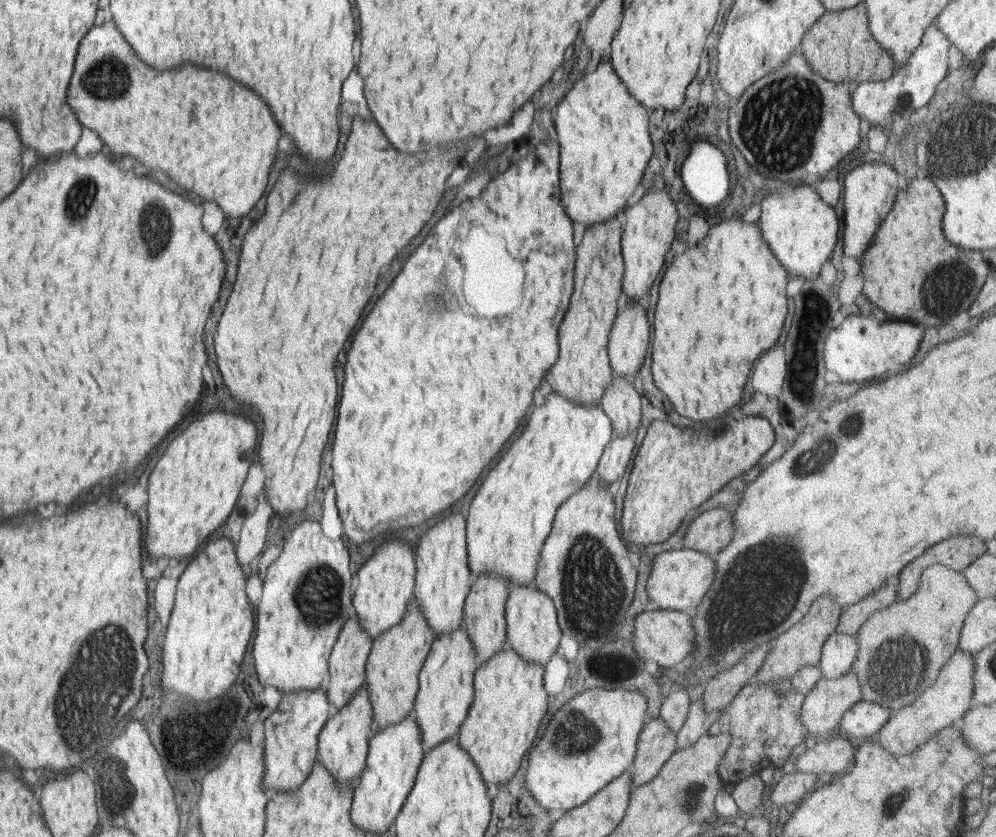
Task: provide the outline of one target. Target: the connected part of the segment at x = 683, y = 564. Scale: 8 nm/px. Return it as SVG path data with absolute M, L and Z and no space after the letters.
M672 549L656 556L646 590L651 602L656 602L661 609L692 614L713 586L715 572L714 556L694 549Z

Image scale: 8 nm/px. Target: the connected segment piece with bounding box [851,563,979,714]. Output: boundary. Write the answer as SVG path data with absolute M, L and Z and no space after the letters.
M931 563L923 571L919 587L914 594L873 612L856 634L859 651L857 659L851 666L863 690L862 701L884 705L884 708L889 708L892 714L896 710L906 708L906 705L914 704L915 697L926 692L926 689L935 683L941 667L959 648L959 638L965 618L978 599L977 592L962 571Z

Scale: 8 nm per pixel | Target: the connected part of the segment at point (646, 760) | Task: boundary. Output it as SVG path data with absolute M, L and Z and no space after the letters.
M660 718L649 720L638 736L634 763L630 768L633 786L642 786L654 779L677 750L676 733Z

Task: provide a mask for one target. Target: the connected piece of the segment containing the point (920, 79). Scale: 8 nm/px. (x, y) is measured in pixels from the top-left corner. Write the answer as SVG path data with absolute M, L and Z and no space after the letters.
M933 22L922 37L921 43L912 51L910 58L888 80L866 80L853 87L852 108L858 116L866 118L871 126L879 126L890 138L893 149L910 137L913 123L911 116L922 106L927 106L936 92L936 86L948 73L948 50L951 42Z

